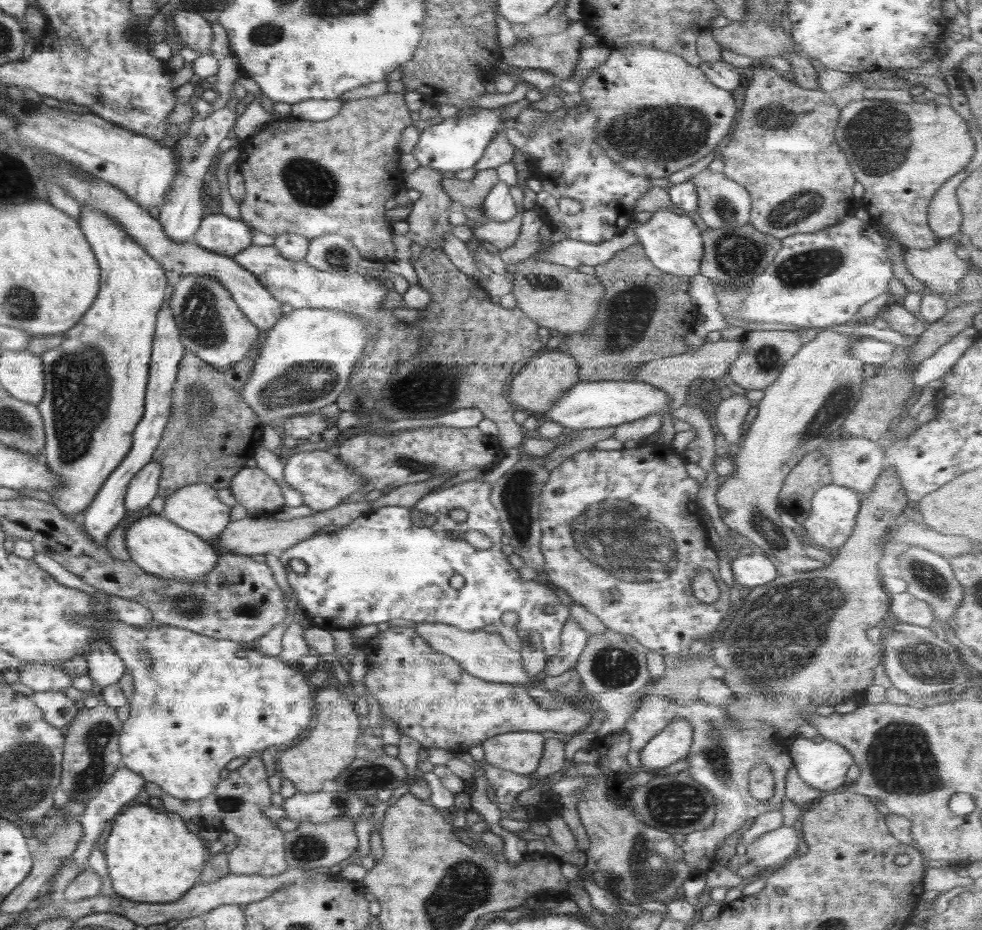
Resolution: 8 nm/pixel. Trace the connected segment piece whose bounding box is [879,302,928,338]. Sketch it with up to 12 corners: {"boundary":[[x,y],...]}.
{"boundary":[[901,302],[885,306],[879,316],[908,338],[928,327]]}

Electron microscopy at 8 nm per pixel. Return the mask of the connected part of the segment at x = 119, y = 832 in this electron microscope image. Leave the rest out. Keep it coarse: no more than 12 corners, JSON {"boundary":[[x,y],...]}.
{"boundary":[[126,808],[102,840],[118,895],[182,898],[207,862],[180,816]]}

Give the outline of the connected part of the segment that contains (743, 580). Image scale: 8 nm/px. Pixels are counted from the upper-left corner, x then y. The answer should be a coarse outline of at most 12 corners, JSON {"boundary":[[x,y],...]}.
{"boundary":[[758,549],[731,562],[744,590],[769,583],[776,566]]}

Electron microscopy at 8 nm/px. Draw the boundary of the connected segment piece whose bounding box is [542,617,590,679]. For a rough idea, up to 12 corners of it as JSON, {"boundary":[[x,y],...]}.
{"boundary":[[569,617],[560,634],[562,648],[546,662],[546,676],[573,668],[589,639]]}

